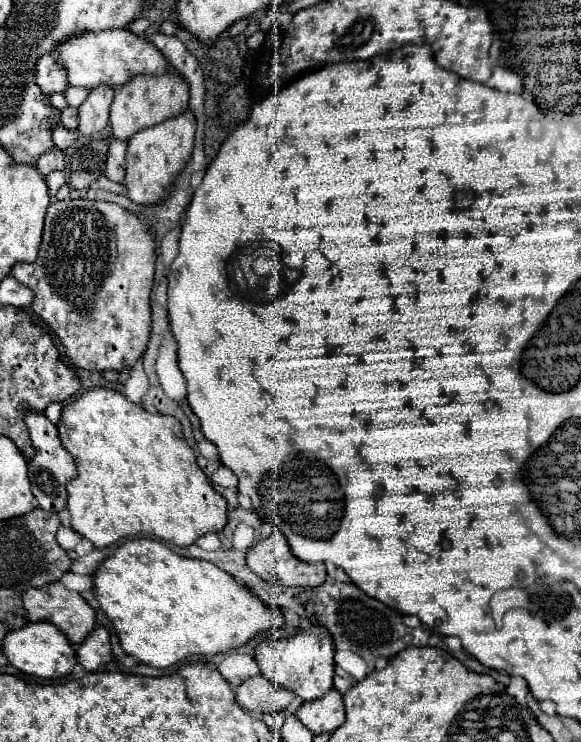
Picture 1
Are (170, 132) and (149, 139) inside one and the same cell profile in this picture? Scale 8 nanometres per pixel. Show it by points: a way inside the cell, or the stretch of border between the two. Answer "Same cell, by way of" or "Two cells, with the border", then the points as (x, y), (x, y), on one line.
Same cell, by way of (159, 133)

